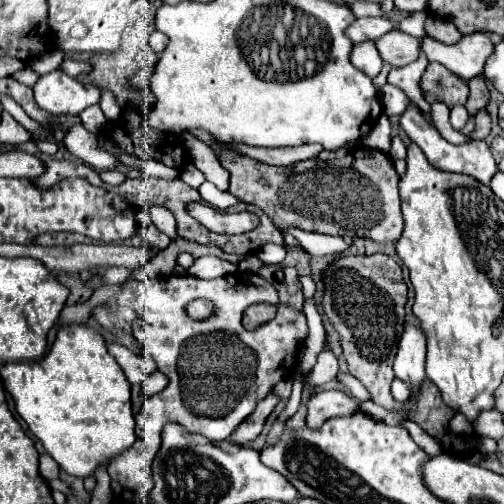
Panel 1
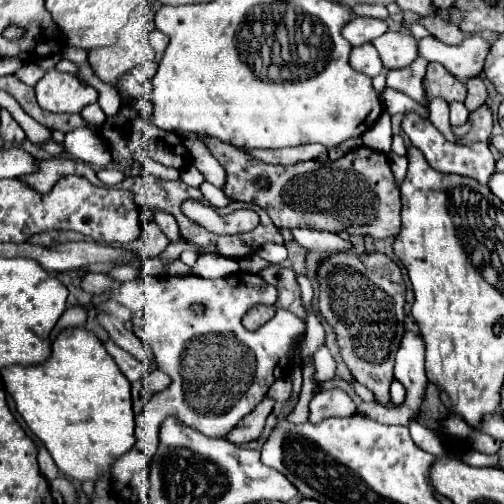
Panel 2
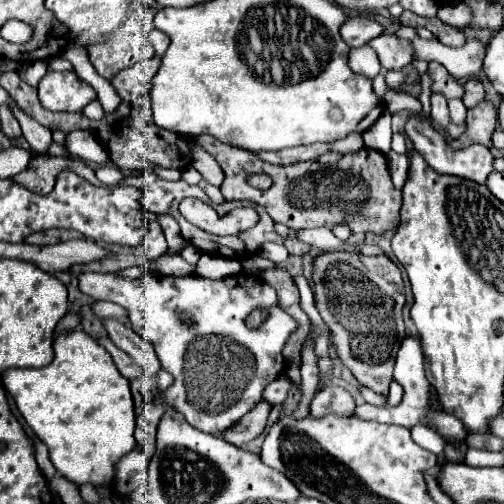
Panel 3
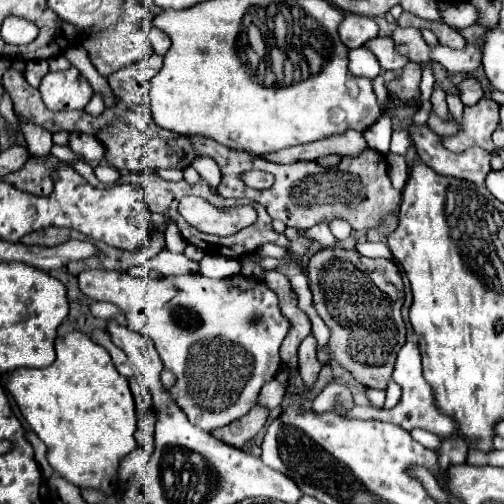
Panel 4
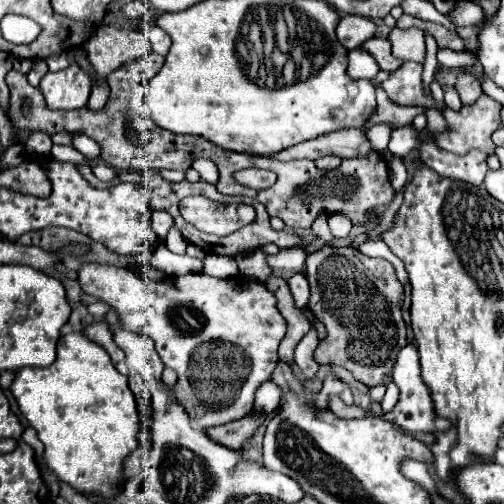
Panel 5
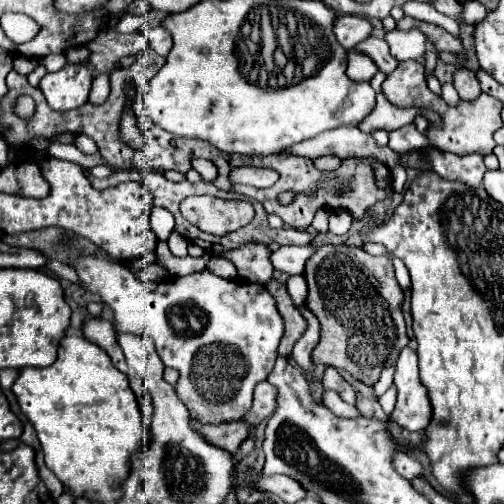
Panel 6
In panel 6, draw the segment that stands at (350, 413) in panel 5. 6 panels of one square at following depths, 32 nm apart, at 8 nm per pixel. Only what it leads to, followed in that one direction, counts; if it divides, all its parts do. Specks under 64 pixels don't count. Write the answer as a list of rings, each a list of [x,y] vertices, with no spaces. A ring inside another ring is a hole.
[[[324,390],[324,396],[322,396],[322,402],[334,412],[334,414],[338,414],[338,416],[344,416],[344,418],[352,418],[352,416],[358,416],[358,410],[356,410],[356,406],[350,406],[350,404],[346,404],[336,392],[332,392],[332,390]]]

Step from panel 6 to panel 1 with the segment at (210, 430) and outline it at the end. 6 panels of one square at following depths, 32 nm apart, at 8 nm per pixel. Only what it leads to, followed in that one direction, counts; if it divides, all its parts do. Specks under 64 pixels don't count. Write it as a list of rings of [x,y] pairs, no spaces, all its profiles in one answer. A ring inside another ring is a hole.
[[[268,394],[264,400],[260,400],[260,404],[256,406],[256,410],[244,422],[238,424],[238,428],[236,428],[236,432],[232,434],[230,440],[236,442],[236,444],[240,444],[240,446],[256,440],[260,436],[260,432],[262,432],[262,426],[266,422],[266,418],[270,416],[270,412],[274,410],[274,406],[278,402],[280,400],[276,396],[272,396],[272,394]]]

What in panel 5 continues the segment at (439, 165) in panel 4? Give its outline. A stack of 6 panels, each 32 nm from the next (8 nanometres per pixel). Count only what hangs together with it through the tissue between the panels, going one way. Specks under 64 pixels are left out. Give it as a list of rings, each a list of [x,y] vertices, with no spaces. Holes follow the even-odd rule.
[[[426,132],[420,134],[424,144],[420,146],[420,160],[432,168],[434,172],[438,172],[444,178],[452,178],[452,180],[460,180],[460,182],[468,182],[472,186],[480,186],[484,180],[484,174],[488,172],[486,166],[486,154],[480,150],[472,150],[464,156],[446,152],[442,148],[438,148],[432,140],[426,138]]]

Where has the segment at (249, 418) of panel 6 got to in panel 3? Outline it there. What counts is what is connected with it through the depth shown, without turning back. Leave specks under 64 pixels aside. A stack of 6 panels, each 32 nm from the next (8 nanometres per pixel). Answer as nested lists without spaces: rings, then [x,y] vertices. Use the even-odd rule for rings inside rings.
[[[278,378],[278,380],[274,380],[272,384],[268,384],[268,386],[264,388],[262,400],[266,400],[270,406],[282,404],[284,398],[286,398],[286,394],[288,394],[288,390],[290,390],[290,380],[288,380],[288,378],[284,378],[284,380]]]

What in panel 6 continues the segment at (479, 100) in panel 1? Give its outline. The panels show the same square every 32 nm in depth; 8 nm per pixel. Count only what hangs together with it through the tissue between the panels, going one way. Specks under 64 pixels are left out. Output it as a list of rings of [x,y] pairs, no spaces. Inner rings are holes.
[[[466,66],[456,68],[456,72],[452,76],[452,82],[454,82],[454,88],[458,90],[462,100],[474,100],[482,92],[480,84],[476,80],[476,74],[472,70],[468,70]]]

